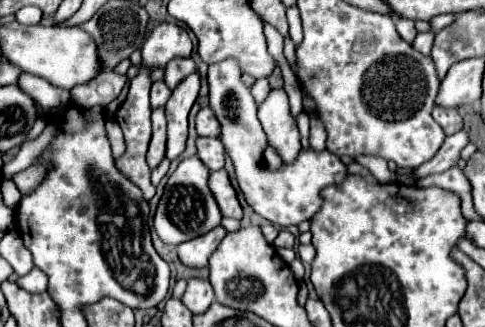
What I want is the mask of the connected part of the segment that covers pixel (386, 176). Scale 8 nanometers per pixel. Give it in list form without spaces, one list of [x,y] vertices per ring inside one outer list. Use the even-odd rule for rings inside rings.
[[[366,157],[366,159],[356,159],[360,165],[364,165],[364,167],[368,167],[370,169],[370,173],[380,181],[380,183],[392,183],[394,181],[394,173],[388,169],[388,165],[386,165],[386,161],[384,159],[370,159],[370,157]]]

